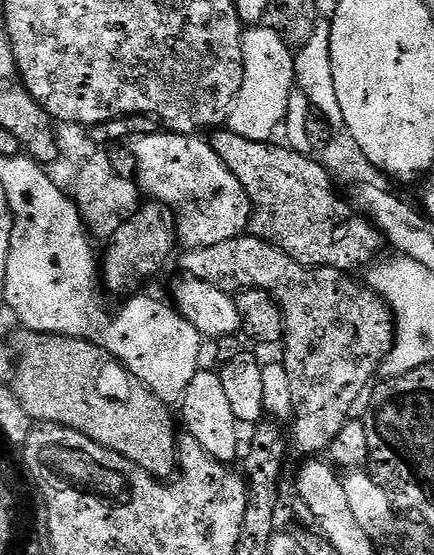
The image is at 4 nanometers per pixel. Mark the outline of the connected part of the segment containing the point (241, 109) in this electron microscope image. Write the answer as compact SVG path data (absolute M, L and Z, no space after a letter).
M249 27L242 32L241 46L243 47L243 87L239 91L239 99L235 99L235 107L227 122L235 135L243 135L243 139L252 141L269 141L272 133L282 128L285 116L289 110L289 100L295 91L296 67L294 65L294 50L283 43L281 36L268 27Z

